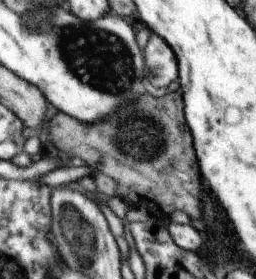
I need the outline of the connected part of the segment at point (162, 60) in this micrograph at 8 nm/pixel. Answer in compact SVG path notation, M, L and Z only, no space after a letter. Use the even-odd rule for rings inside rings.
M151 35L147 39L147 45L143 47L145 53L145 69L147 69L147 81L157 87L169 87L171 81L177 79L177 63L171 49L165 45L163 39L157 35Z

